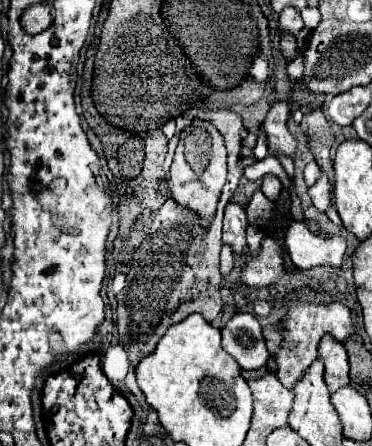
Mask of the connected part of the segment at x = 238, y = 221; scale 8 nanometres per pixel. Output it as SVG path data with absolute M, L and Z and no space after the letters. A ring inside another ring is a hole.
M230 202L224 210L224 232L222 232L222 242L230 244L234 248L234 254L242 254L246 248L246 228L248 228L248 218L246 212Z

